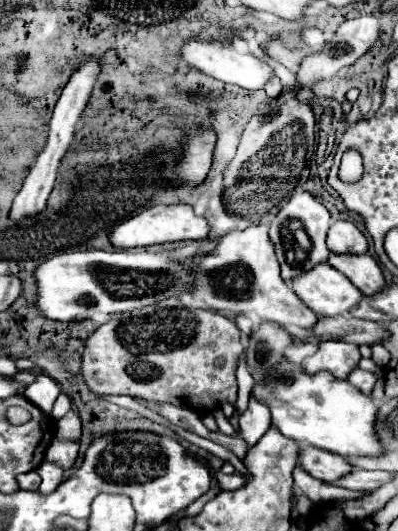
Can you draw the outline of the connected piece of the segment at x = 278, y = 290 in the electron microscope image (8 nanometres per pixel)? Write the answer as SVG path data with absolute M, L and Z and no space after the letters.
M265 225L249 227L245 231L231 231L217 247L205 255L195 255L181 259L189 267L193 285L189 295L197 301L203 301L209 309L231 311L235 315L259 315L261 321L277 323L296 338L296 327L309 329L315 325L317 315L295 295L295 291L283 283L281 269L275 257L273 243L269 241Z

